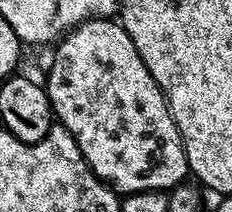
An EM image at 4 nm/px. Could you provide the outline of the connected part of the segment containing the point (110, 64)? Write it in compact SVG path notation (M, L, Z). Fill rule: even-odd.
M92 18L74 26L56 45L55 56L45 87L51 100L54 117L75 138L85 157L85 163L95 172L100 182L106 182L118 195L147 192L148 190L172 191L190 177L185 149L175 128L167 100L155 84L155 76L147 72L143 56L139 56L131 36L120 21L113 18Z

